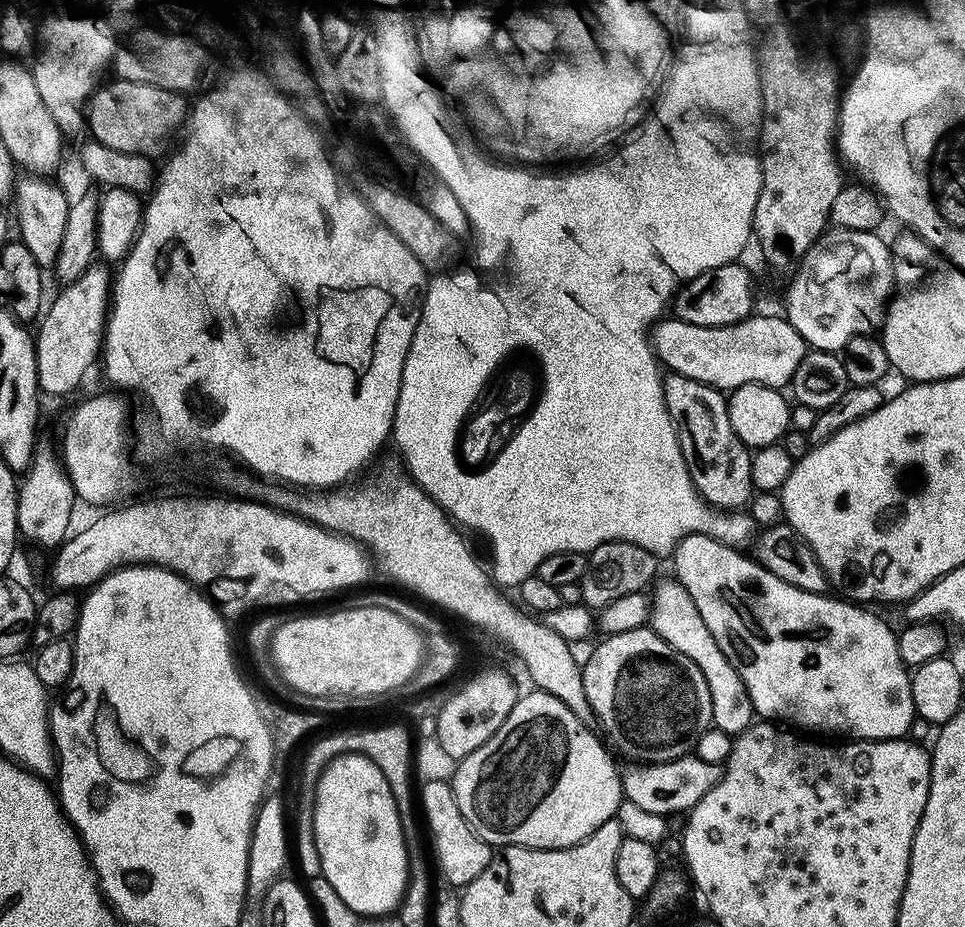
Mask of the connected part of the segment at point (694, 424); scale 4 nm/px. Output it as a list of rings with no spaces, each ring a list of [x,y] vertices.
[[[668,372],[664,376],[664,401],[666,410],[676,427],[676,437],[682,450],[682,458],[690,470],[690,478],[698,490],[698,494],[707,504],[717,510],[740,510],[753,499],[754,489],[750,478],[750,449],[734,434],[734,426],[730,426],[730,414],[725,393],[718,388],[711,388],[702,382],[694,382],[694,378],[686,378],[677,372]]]

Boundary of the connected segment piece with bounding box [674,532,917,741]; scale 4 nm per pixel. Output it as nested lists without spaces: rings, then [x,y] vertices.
[[[700,532],[687,536],[681,544],[676,545],[674,557],[676,556],[675,579],[680,581],[682,586],[694,598],[694,606],[698,606],[698,614],[702,622],[706,622],[706,630],[718,642],[718,650],[726,654],[728,661],[738,672],[738,678],[746,686],[746,694],[750,698],[755,715],[760,718],[771,718],[776,722],[787,722],[789,725],[800,728],[813,728],[816,732],[837,732],[837,737],[851,738],[853,741],[858,740],[899,740],[907,737],[912,728],[912,720],[917,719],[914,698],[912,697],[912,677],[910,675],[909,665],[905,664],[902,654],[900,653],[900,641],[897,633],[892,633],[892,628],[880,616],[875,616],[875,611],[869,610],[864,606],[857,606],[844,598],[837,598],[832,594],[823,592],[807,592],[790,582],[782,582],[770,570],[766,570],[755,559],[747,560],[743,551],[736,551],[727,548],[712,536],[704,536]]]

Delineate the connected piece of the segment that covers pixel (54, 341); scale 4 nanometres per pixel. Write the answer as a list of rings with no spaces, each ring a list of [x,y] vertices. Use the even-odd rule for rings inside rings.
[[[91,266],[86,269],[86,271],[81,274],[80,277],[76,281],[74,281],[72,284],[66,284],[63,285],[59,290],[60,297],[57,298],[56,301],[53,302],[52,305],[47,305],[46,308],[46,315],[43,317],[44,325],[40,328],[40,333],[35,333],[34,336],[34,343],[36,346],[36,373],[38,374],[38,378],[40,379],[40,387],[43,389],[45,393],[53,392],[56,396],[64,396],[67,394],[67,392],[72,392],[75,390],[76,387],[80,384],[80,379],[83,378],[84,375],[88,372],[88,367],[91,366],[92,363],[97,363],[98,357],[101,355],[102,352],[102,345],[104,342],[104,334],[106,331],[106,325],[108,323],[108,314],[110,311],[110,293],[112,290],[112,285],[114,283],[113,277],[110,275],[108,277],[108,272],[104,268],[97,268],[97,266]]]

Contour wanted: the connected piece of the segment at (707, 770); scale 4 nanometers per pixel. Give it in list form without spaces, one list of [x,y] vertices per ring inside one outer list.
[[[694,754],[680,756],[677,760],[664,760],[661,764],[652,764],[649,768],[640,768],[637,772],[627,773],[623,781],[623,799],[633,804],[643,813],[671,817],[671,812],[687,813],[720,780],[722,768],[719,764],[702,762]]]

